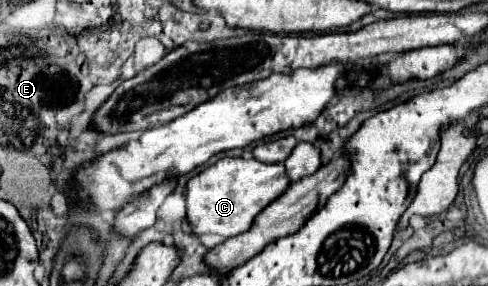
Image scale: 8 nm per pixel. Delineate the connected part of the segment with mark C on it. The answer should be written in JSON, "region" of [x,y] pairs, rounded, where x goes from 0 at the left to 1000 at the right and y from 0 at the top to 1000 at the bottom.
{"region":[[[459,549],[385,633],[381,752],[398,780],[402,822],[443,815],[455,829],[480,829],[508,808],[525,752],[537,731],[545,731],[561,696],[570,696],[590,654],[594,654],[594,619],[578,570],[545,577],[525,556]]]}

